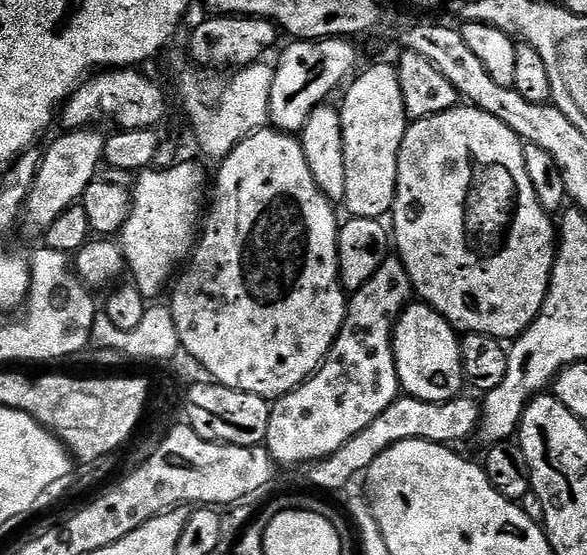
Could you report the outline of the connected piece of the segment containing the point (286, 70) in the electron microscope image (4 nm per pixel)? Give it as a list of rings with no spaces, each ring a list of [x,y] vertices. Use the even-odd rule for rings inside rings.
[[[300,39],[288,42],[288,47],[279,55],[279,63],[274,64],[273,93],[269,93],[269,123],[274,130],[288,133],[302,131],[305,121],[309,121],[309,113],[313,113],[315,107],[326,104],[331,91],[338,92],[344,86],[345,80],[356,70],[355,62],[359,59],[351,43],[354,42],[347,39]]]

